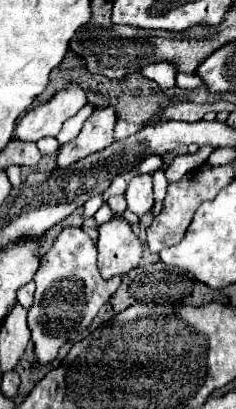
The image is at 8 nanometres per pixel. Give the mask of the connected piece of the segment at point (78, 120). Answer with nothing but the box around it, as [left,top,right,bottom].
[56,103,98,143]

